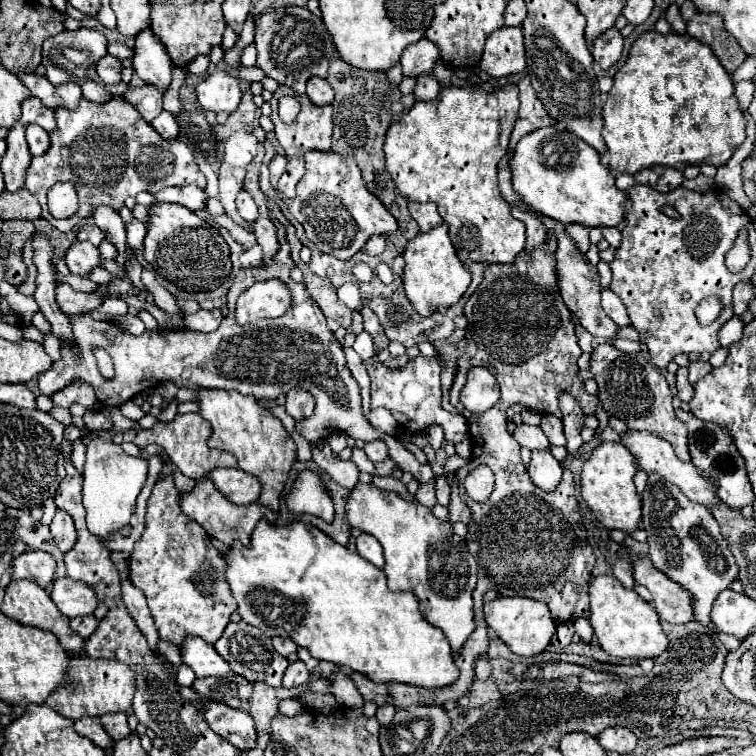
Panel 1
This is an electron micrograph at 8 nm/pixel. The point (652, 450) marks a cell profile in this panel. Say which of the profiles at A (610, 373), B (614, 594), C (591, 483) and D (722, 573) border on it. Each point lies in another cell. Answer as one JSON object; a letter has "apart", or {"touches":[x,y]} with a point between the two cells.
{"A":{"touches":[664,439]},"B":"apart","C":{"touches":[627,448]},"D":{"touches":[679,490]}}

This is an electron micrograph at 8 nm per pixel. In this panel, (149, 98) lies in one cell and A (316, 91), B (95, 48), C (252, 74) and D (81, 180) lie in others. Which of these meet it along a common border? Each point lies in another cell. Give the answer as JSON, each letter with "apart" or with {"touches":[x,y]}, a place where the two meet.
{"A":"apart","B":"apart","C":"apart","D":{"touches":[136,109]}}

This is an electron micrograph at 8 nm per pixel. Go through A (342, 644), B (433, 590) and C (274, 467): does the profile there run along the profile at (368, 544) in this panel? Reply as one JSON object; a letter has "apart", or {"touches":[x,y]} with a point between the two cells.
{"A":{"touches":[368,561]},"B":{"touches":[379,544]},"C":"apart"}

